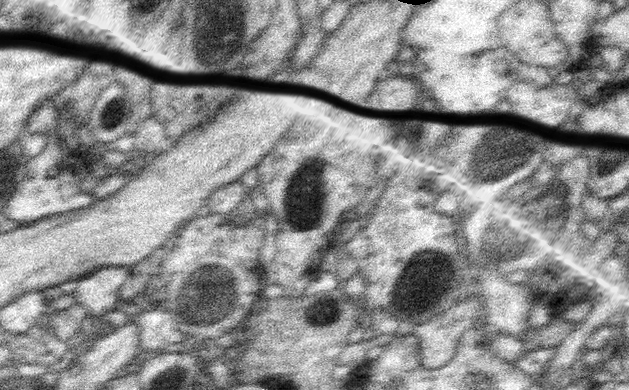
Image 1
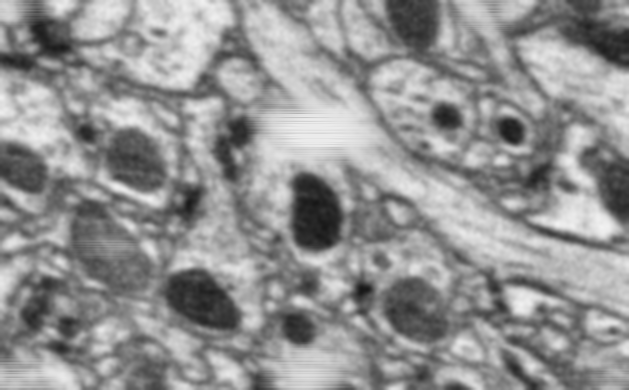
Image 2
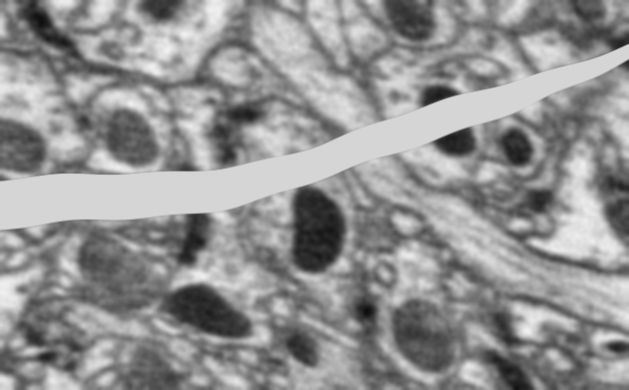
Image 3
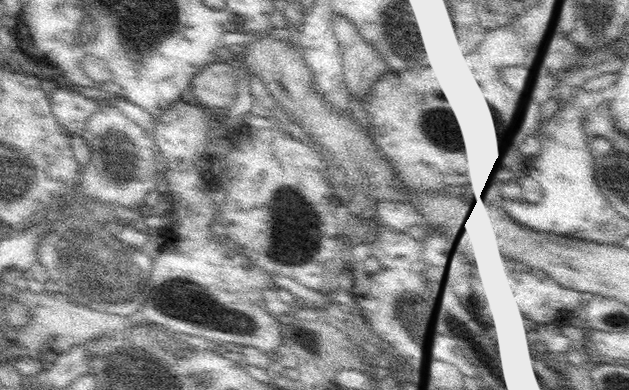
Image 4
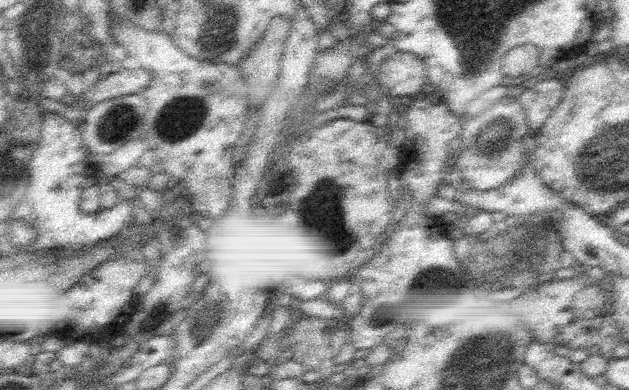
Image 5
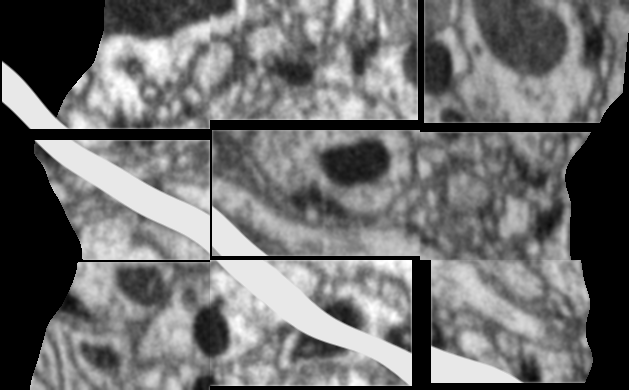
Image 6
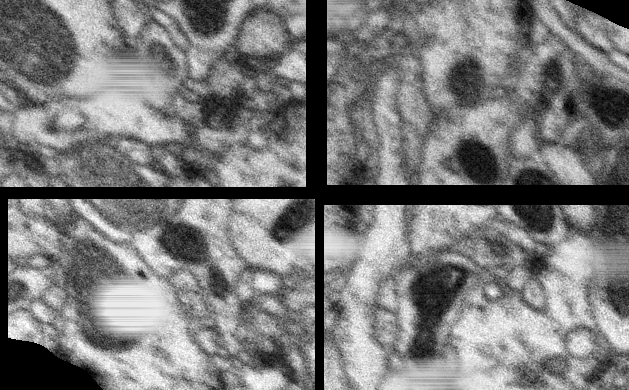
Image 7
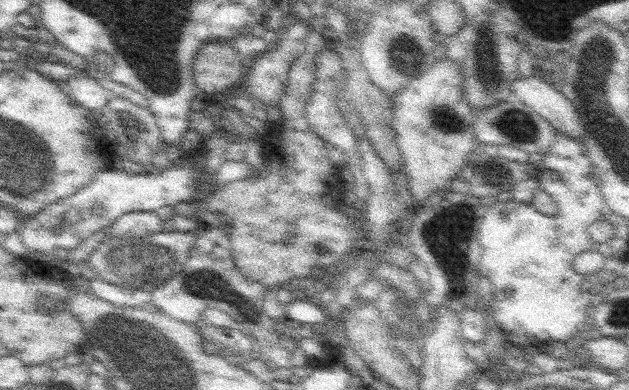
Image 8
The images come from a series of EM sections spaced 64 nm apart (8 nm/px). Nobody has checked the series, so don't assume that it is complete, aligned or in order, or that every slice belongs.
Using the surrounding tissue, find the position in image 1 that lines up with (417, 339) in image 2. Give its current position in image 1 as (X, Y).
(204, 328)

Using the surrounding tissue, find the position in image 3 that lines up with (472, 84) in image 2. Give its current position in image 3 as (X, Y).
(469, 73)

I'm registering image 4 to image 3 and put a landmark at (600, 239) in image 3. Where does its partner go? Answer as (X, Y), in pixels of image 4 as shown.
(588, 207)

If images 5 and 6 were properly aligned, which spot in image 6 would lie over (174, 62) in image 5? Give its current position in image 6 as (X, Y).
(159, 333)

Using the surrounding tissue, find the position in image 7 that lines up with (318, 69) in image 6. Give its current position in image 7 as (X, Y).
(219, 137)

